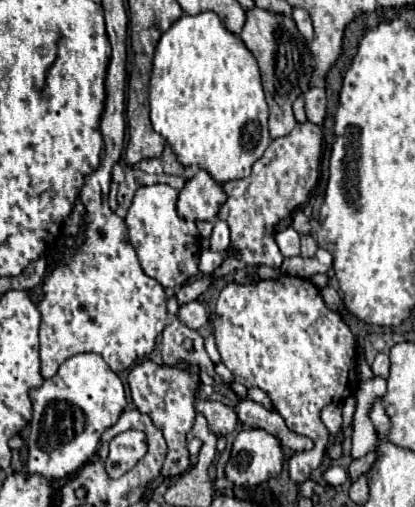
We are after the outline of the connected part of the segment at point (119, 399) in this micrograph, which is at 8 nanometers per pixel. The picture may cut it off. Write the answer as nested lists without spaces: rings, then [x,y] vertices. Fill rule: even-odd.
[[[94,353],[74,355],[68,361],[64,361],[54,377],[46,379],[36,389],[30,389],[30,397],[32,397],[34,409],[32,409],[30,435],[28,435],[26,473],[40,475],[48,481],[62,479],[62,477],[78,471],[80,467],[84,467],[90,461],[90,457],[96,453],[96,445],[98,445],[98,439],[104,433],[104,429],[112,427],[126,407],[126,393],[124,393],[122,381],[104,363],[104,359]]]

